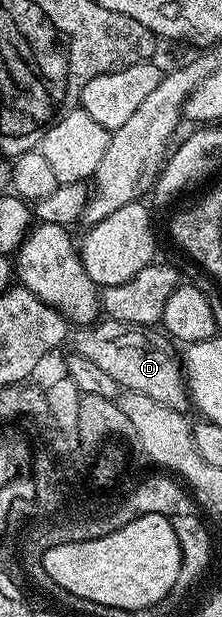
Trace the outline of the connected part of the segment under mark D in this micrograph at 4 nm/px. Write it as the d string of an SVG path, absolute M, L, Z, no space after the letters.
M108 318L82 326L76 331L76 354L100 366L109 377L117 381L120 388L143 393L153 401L181 412L190 408L190 396L178 348L176 351L176 344L164 332Z

